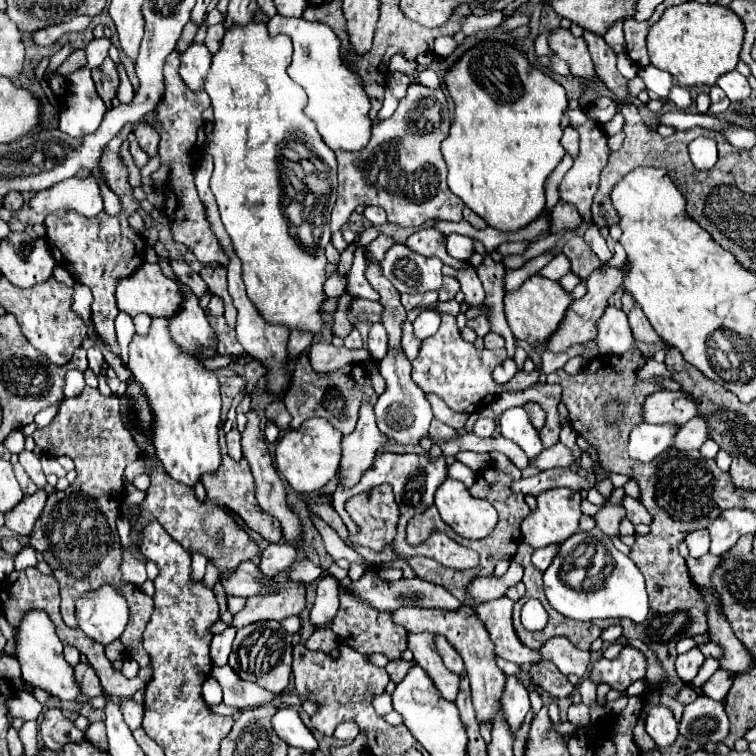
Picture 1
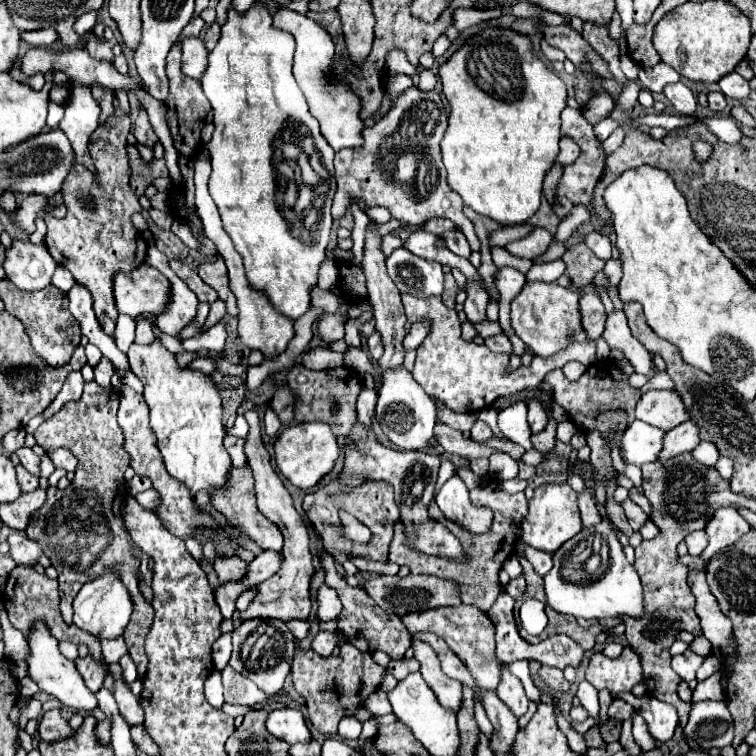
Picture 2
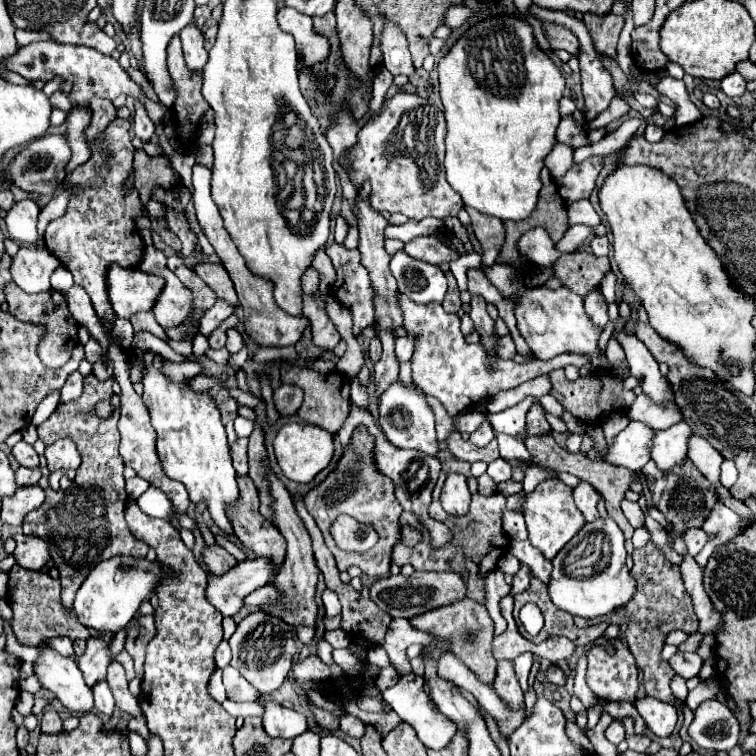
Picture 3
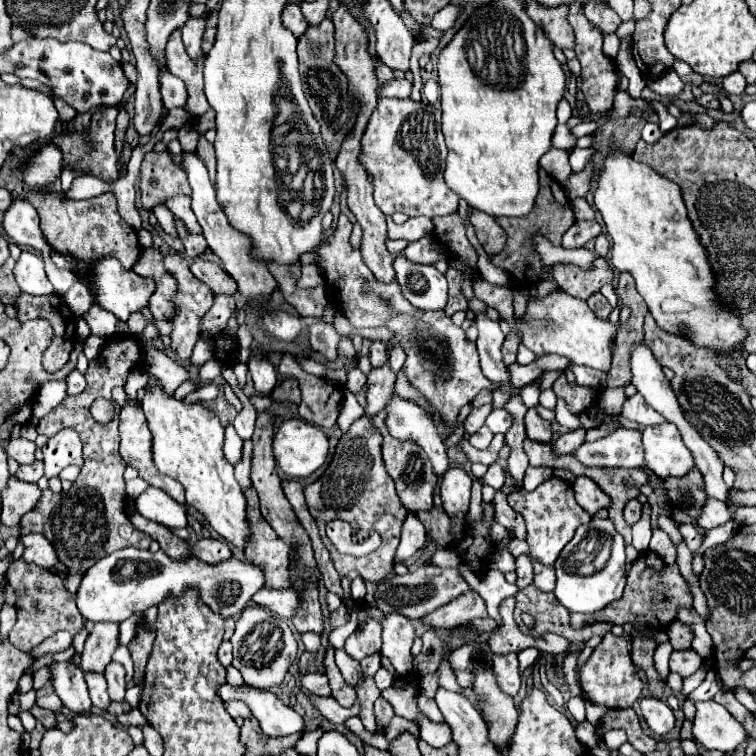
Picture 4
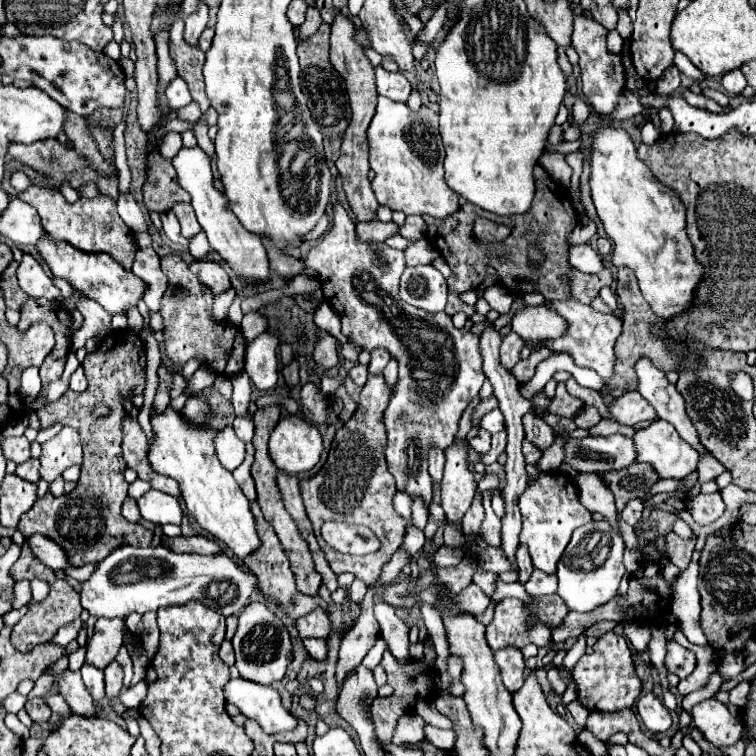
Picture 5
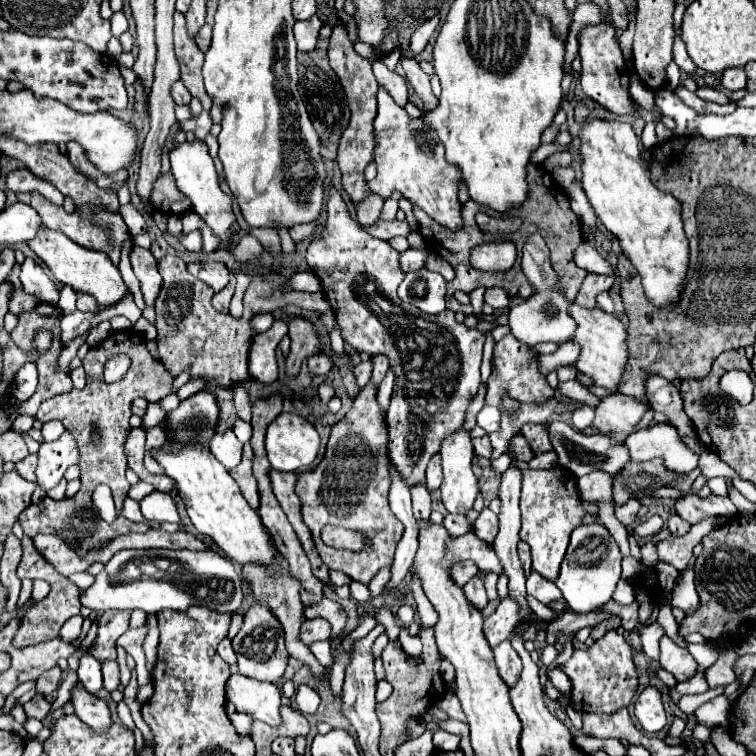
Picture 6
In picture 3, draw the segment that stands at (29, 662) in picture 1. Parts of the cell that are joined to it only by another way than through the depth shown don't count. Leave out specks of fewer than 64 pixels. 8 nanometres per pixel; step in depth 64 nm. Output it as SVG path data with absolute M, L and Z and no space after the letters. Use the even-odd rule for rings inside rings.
M46 640L40 642L42 652L34 662L34 676L40 686L50 690L68 710L72 712L90 712L94 708L92 690L84 684L80 668L74 658L64 658L52 648L46 646Z

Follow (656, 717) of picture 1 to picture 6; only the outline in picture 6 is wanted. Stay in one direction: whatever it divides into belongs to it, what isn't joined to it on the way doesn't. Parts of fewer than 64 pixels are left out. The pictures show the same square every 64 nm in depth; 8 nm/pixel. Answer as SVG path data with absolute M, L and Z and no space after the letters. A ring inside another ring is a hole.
M648 686L642 694L638 694L634 702L634 712L646 732L660 732L666 726L666 710L662 704L662 696L654 686Z

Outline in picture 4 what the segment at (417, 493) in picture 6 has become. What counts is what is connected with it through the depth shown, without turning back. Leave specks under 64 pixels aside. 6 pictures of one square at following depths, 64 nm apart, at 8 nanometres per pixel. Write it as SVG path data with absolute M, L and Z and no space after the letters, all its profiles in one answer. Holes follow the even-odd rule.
M408 514L408 518L404 520L404 526L402 526L402 542L396 552L396 562L410 558L416 550L420 550L424 546L424 542L426 542L426 530L424 530L422 522L414 514Z

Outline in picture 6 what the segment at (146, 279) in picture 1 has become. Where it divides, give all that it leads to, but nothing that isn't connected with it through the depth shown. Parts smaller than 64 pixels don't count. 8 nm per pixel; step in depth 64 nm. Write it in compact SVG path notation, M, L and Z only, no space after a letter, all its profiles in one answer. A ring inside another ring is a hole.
M40 228L36 238L30 240L28 246L52 270L58 282L72 286L76 292L94 296L100 306L114 306L116 302L120 302L124 296L130 294L130 288L122 280L118 266L114 266L114 262L104 252L80 248L78 244L72 244L72 240L68 240L64 234L52 232L50 228Z

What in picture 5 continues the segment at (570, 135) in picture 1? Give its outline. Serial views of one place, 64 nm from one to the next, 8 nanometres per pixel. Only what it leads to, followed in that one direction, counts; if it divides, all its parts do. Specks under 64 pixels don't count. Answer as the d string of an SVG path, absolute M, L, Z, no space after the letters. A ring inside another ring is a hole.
M546 152L540 158L540 166L544 166L544 170L564 188L570 186L570 176L572 176L572 168L566 164L564 154L560 152Z

